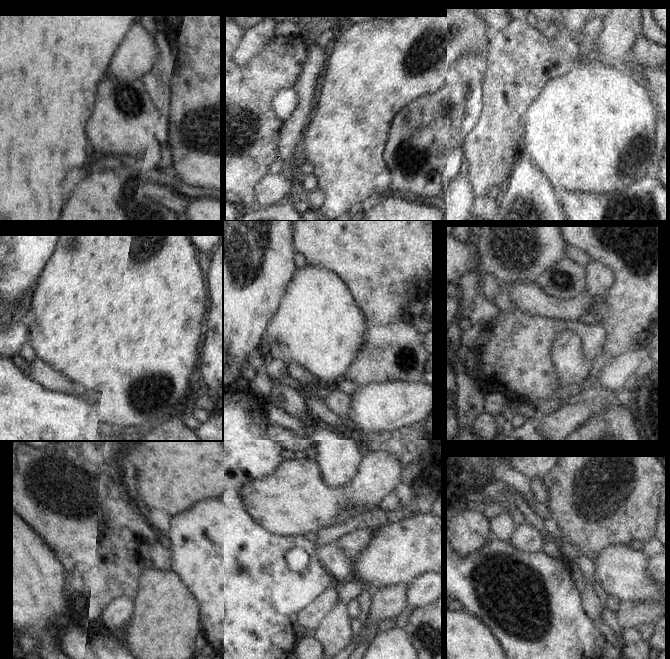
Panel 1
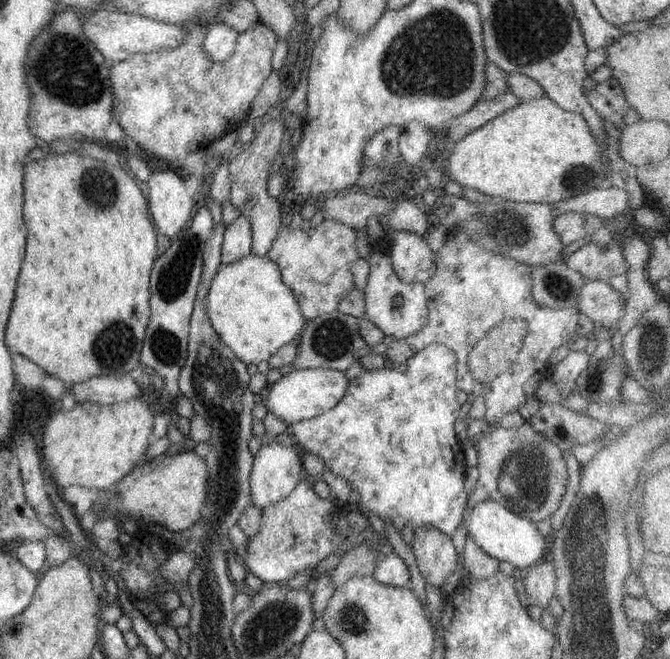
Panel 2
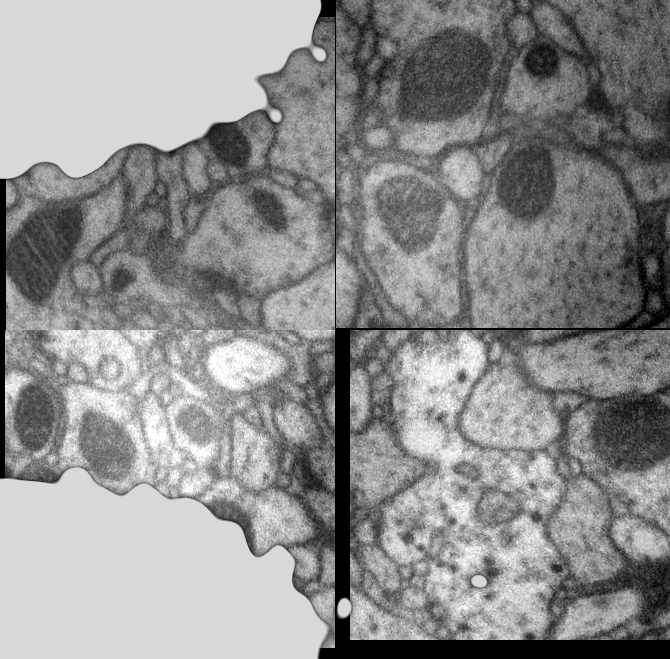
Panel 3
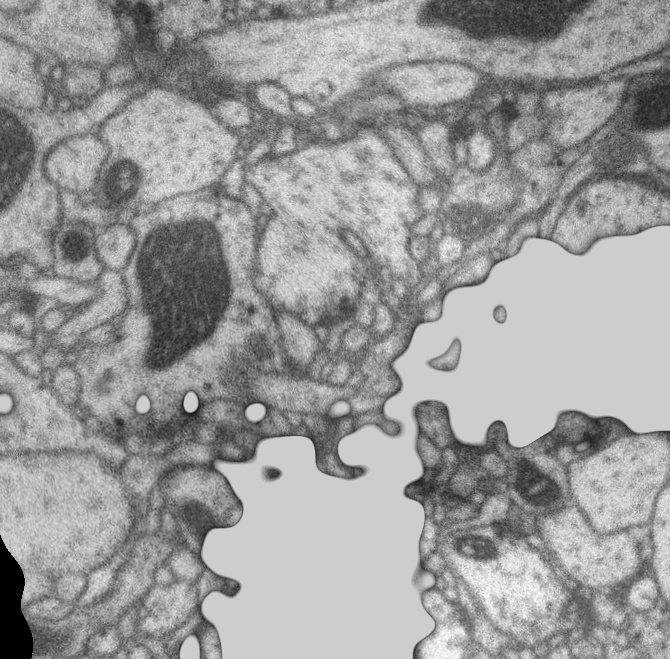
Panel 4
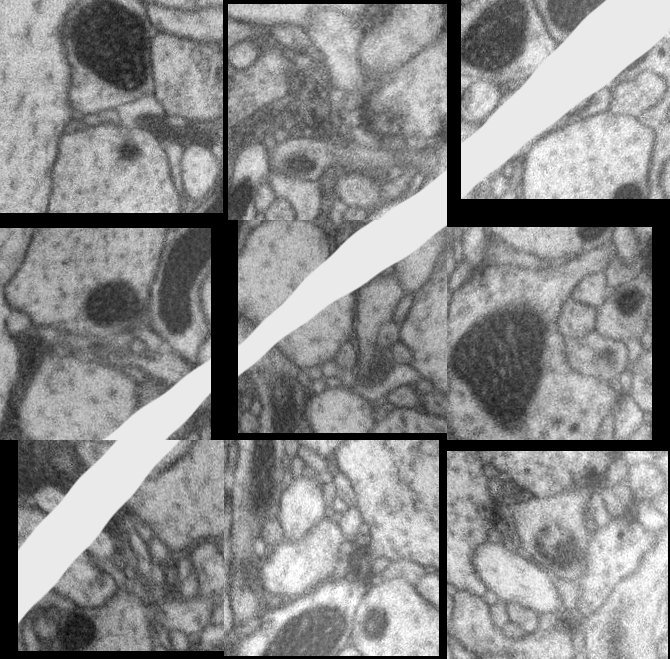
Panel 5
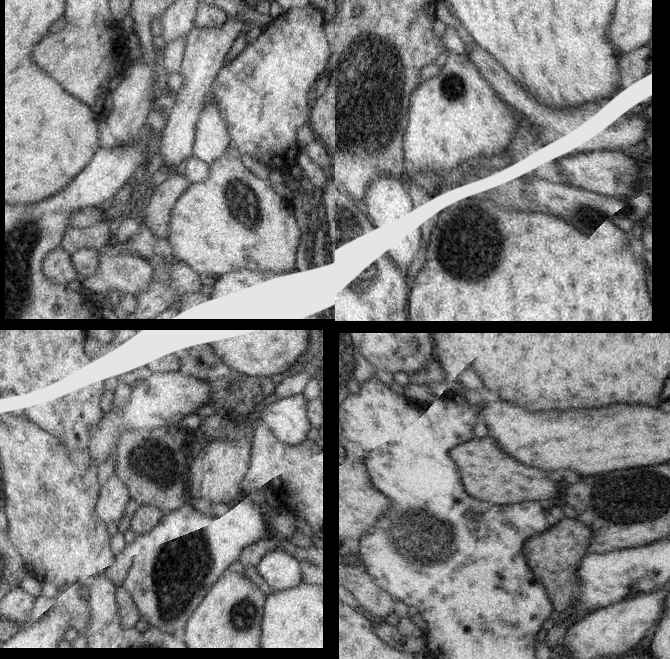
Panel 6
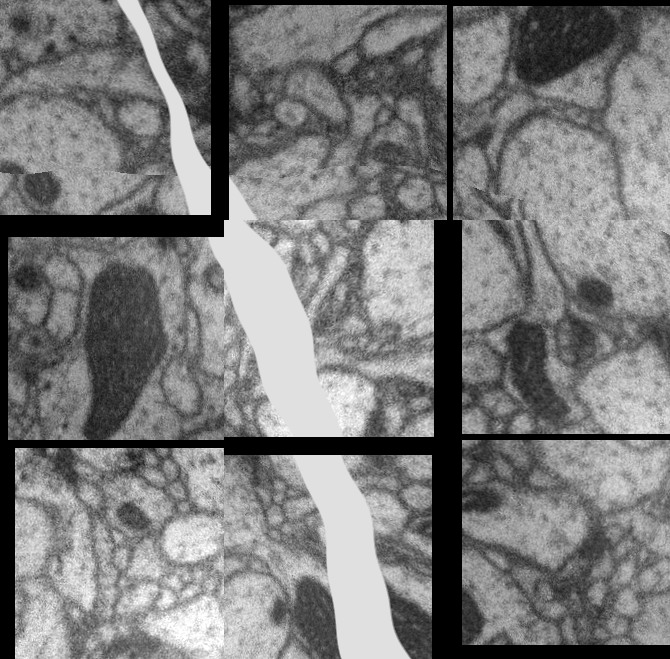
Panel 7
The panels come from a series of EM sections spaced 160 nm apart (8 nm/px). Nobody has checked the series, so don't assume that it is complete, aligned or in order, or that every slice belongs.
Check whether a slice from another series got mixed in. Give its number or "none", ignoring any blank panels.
none

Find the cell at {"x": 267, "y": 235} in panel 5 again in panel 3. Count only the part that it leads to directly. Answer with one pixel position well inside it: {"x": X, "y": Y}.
{"x": 317, "y": 324}

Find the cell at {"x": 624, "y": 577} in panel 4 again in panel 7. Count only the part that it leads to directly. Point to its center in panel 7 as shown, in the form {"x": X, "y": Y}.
{"x": 587, "y": 453}

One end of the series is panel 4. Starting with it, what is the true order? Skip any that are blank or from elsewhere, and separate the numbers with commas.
4, 7, 5, 2, 1, 3, 6

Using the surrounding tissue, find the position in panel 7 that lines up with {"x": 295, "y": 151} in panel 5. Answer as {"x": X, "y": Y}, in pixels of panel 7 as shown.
{"x": 371, "y": 145}

